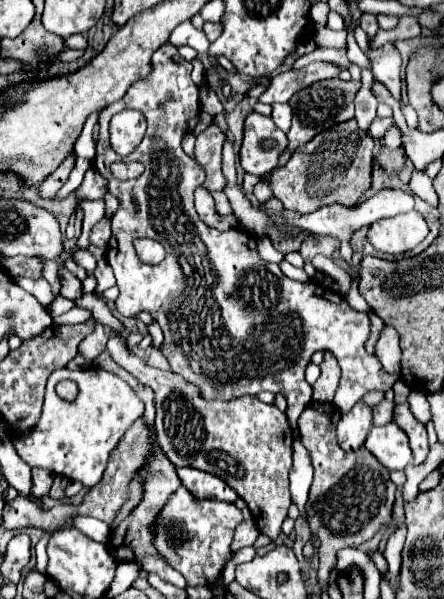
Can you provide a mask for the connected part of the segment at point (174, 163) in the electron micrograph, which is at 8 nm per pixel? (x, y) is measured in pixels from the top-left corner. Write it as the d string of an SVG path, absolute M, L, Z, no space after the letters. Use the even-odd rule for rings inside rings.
M165 45L153 55L153 73L147 77L147 81L137 81L131 85L131 89L125 93L117 105L109 105L99 115L99 139L97 139L97 155L93 161L93 167L109 181L107 189L111 195L119 199L119 209L111 217L111 243L107 245L107 261L113 267L119 297L117 297L117 309L123 317L135 317L141 309L145 309L163 329L163 343L161 353L169 361L171 371L179 373L185 381L197 385L201 389L201 397L207 401L221 399L231 401L235 397L243 395L257 395L261 391L273 391L281 393L289 401L289 423L295 429L297 419L301 411L309 405L311 399L311 387L305 381L305 367L315 351L331 351L341 367L341 383L339 383L333 405L341 413L351 411L351 407L367 393L367 391L389 391L397 381L403 381L401 375L387 373L379 361L365 351L365 343L371 333L371 321L367 315L353 311L347 301L315 283L309 281L295 281L281 273L279 265L267 263L257 253L257 239L243 229L229 229L229 231L217 231L209 229L201 217L197 215L193 207L193 191L203 183L205 173L199 169L197 161L191 159L181 149L181 139L187 133L187 121L195 115L199 115L199 89L191 79L193 65L179 57L175 45ZM123 109L139 109L147 117L147 141L157 139L159 145L145 145L143 143L133 151L129 157L117 155L109 145L109 117L111 113L123 111ZM115 161L141 161L145 165L145 171L131 181L119 181L111 175L109 165ZM135 239L153 239L163 243L167 257L159 265L145 265L137 259L133 241Z

